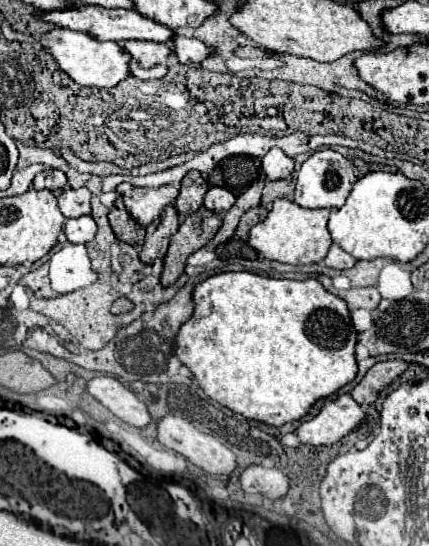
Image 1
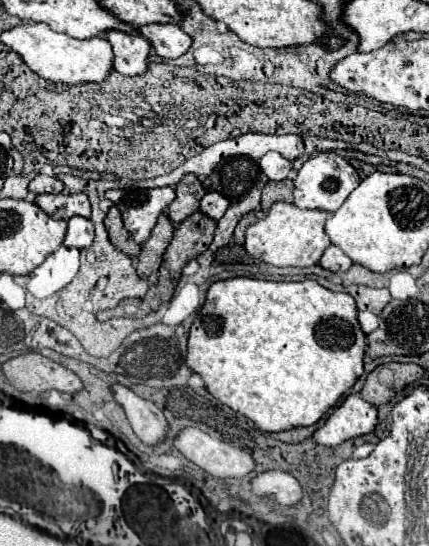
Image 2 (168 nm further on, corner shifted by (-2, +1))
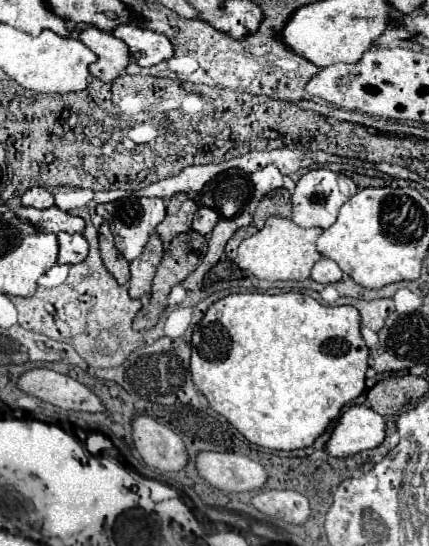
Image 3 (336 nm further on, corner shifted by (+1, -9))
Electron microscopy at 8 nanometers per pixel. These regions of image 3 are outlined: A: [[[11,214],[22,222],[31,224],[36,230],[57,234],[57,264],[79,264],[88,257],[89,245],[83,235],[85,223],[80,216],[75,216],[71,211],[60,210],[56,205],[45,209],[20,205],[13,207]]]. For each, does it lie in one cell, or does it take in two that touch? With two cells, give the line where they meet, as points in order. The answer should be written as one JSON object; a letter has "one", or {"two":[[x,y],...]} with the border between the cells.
{"A":{"two":[[82,233],[60,231],[57,235]]}}

